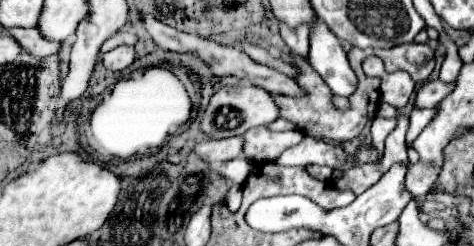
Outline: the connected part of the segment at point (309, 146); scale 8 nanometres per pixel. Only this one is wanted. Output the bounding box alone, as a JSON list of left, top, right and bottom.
[276,137,346,169]

